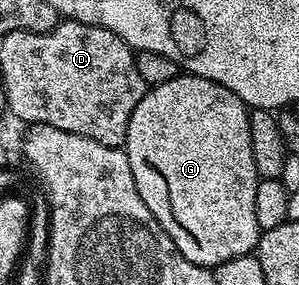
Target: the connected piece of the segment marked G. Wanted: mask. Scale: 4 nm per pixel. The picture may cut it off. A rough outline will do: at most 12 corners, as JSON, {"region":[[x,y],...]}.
{"region":[[206,77],[148,87],[134,185],[178,253],[253,254],[249,107]]}

